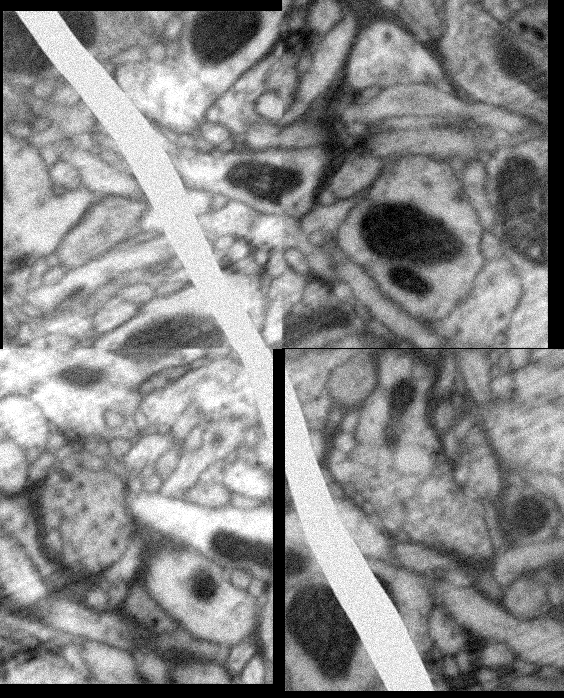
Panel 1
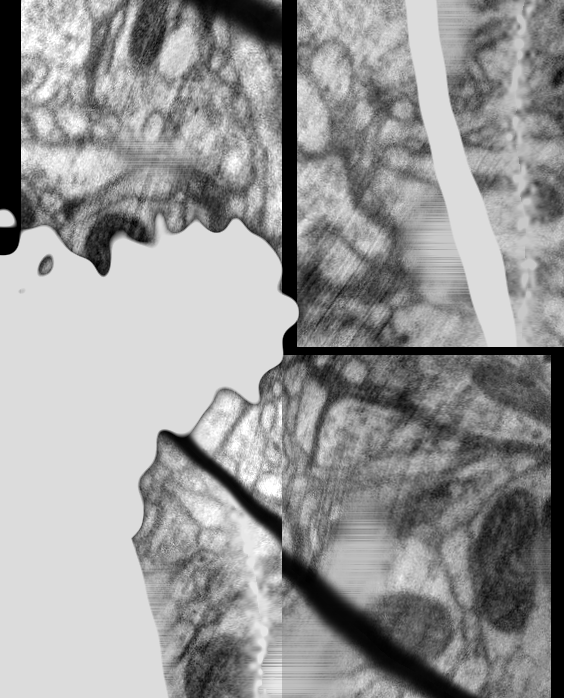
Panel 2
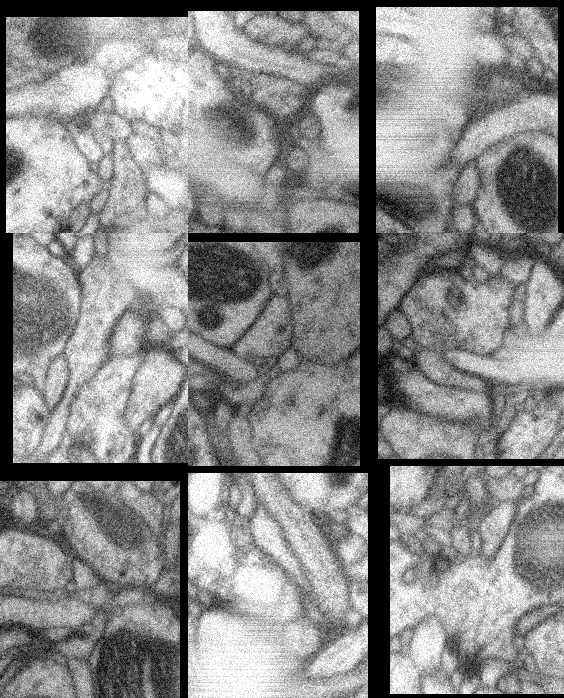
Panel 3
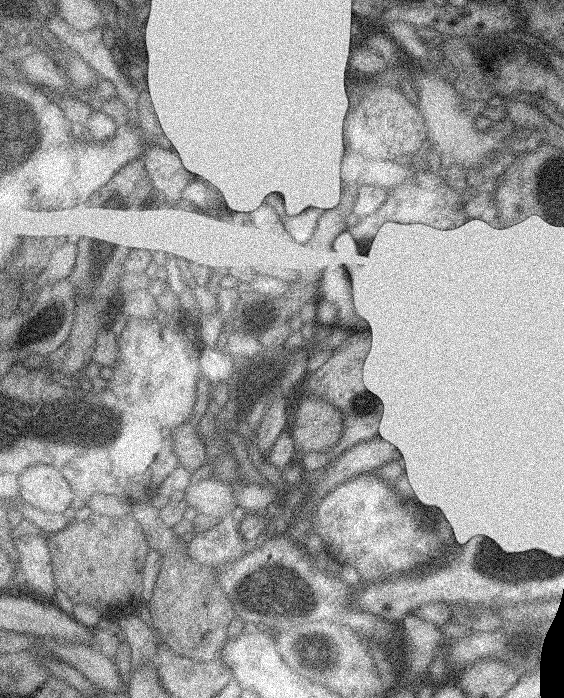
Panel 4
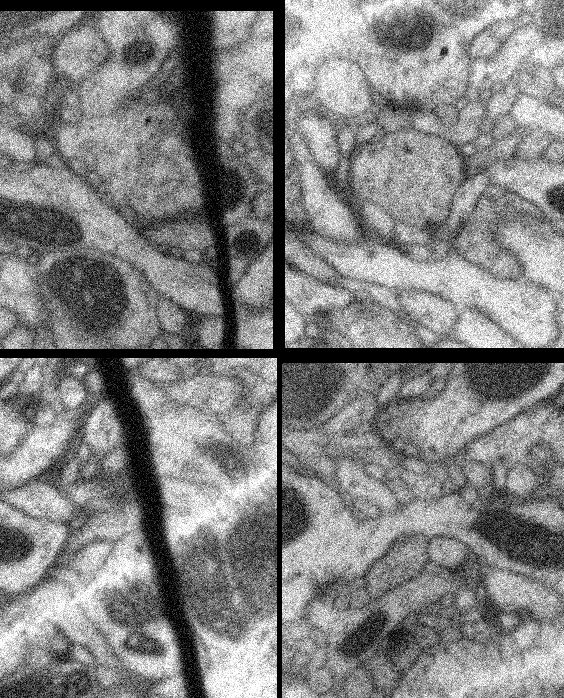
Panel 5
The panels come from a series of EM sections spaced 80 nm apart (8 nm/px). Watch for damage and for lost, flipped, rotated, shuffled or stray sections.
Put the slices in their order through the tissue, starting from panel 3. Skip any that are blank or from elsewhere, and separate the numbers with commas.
3, 2, 1, 5, 4

